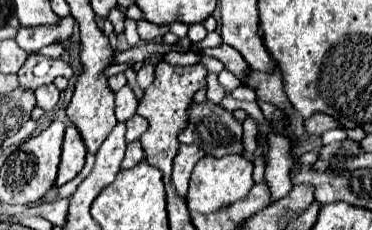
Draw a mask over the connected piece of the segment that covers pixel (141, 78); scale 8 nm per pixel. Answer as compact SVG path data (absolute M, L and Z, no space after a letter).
M144 63L144 66L137 72L137 83L142 89L146 89L155 79L156 64Z

